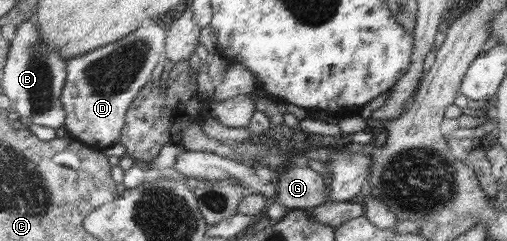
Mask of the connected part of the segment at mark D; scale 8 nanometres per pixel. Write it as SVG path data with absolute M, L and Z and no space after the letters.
M150 19L120 40L65 61L66 76L60 90L60 105L64 109L62 127L66 134L95 150L118 143L124 112L150 78L152 68L165 58L166 31L165 22Z

